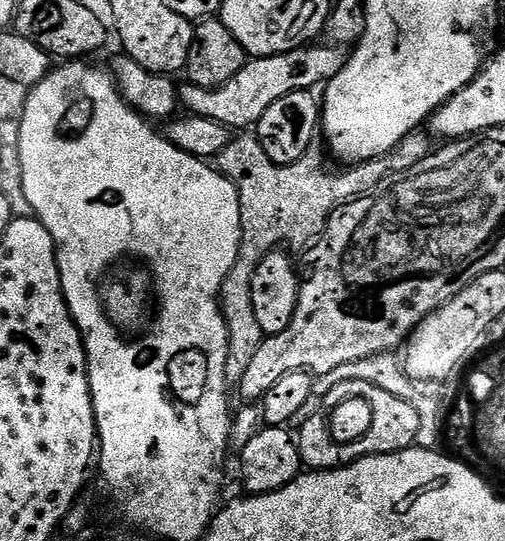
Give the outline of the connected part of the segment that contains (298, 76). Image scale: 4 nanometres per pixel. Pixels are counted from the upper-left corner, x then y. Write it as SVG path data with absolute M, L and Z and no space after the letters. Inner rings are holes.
M304 45L296 51L281 53L280 55L260 55L258 57L248 58L247 64L229 81L225 81L223 87L198 87L196 83L188 82L187 87L178 88L180 104L190 114L209 117L213 121L224 123L226 127L232 129L251 129L265 117L265 109L273 105L273 101L281 101L281 97L289 97L289 93L294 91L311 91L315 86L326 84L336 73L343 68L345 55L338 46L326 45L327 47L315 47L319 45Z

